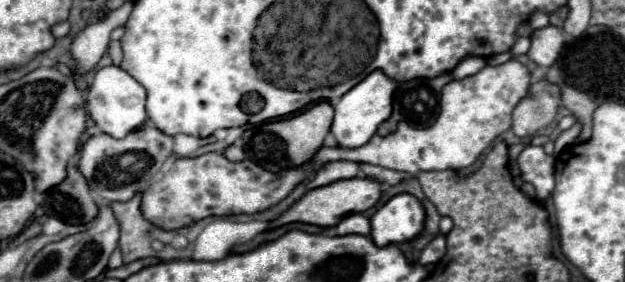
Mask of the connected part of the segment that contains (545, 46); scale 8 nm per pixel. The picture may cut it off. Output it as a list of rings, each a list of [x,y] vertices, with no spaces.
[[[546,26],[546,28],[534,30],[530,40],[532,40],[532,44],[528,50],[528,58],[532,62],[548,68],[560,56],[560,50],[564,46],[564,32],[556,26]]]

